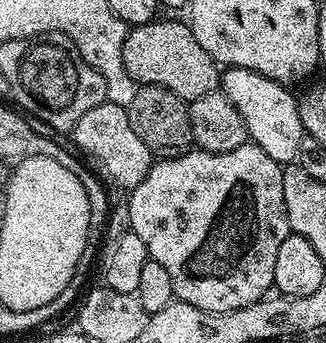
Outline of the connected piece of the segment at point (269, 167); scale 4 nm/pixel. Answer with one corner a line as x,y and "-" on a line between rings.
248,141
229,153
209,153
192,149
186,155
178,155
175,159
159,159
152,162
145,181
130,188
129,195
131,200
127,203
127,219
131,222
128,223
130,230
135,231
137,237
141,237
141,241
145,241
148,256
169,272
169,277
173,281
173,293
178,302
188,303
202,311
226,313
260,302
272,290
275,281
273,269
277,265
277,249
281,249
281,241
285,241
285,237
292,234
292,229
289,225
289,217
285,213
283,167
277,161
273,161
273,157
265,153
265,149

